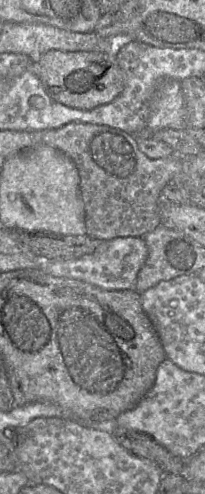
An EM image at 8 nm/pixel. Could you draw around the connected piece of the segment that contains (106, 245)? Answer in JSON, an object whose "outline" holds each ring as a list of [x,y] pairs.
{"outline":[[[119,237],[101,241],[96,250],[74,260],[51,260],[38,268],[55,277],[80,280],[105,290],[135,290],[138,273],[148,256],[143,237]]]}

